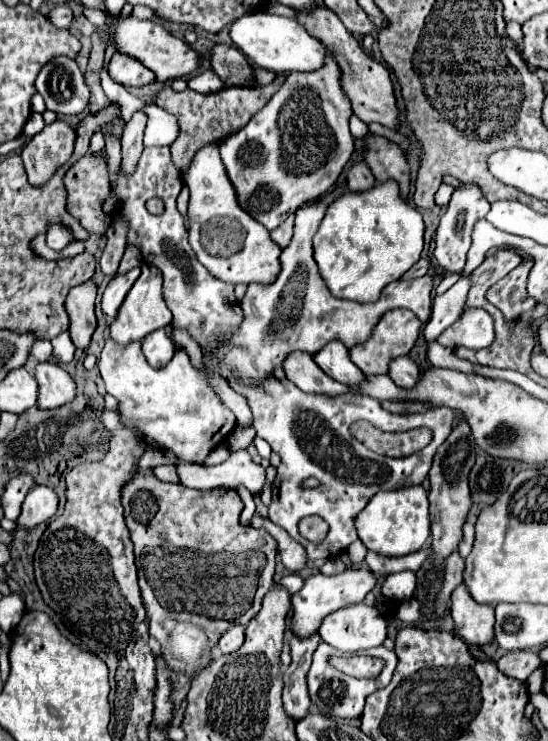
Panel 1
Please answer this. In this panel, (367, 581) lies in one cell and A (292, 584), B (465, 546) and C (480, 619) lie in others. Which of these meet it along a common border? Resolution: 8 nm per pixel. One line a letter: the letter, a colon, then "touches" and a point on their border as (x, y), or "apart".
A: touches (298, 590)
B: apart
C: apart

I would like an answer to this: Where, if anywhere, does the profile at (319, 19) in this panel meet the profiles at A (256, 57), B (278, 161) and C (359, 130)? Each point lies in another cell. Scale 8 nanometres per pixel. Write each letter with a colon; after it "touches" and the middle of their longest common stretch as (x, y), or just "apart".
A: touches (311, 34)
B: touches (342, 85)
C: touches (360, 118)

